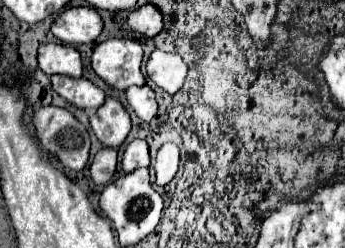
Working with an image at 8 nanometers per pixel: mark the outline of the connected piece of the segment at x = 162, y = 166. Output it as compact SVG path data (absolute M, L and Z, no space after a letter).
M165 143L157 151L157 159L155 159L155 173L157 173L155 183L167 185L175 177L177 165L179 165L179 147L175 143Z

